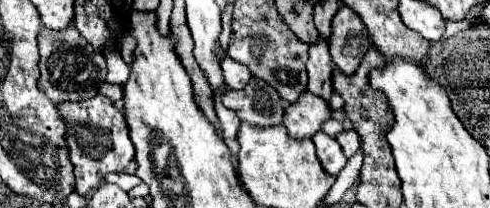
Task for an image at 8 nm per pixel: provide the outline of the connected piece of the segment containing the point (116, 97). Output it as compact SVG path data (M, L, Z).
M104 83L102 87L100 87L100 93L102 95L106 95L106 97L110 97L112 102L120 101L122 99L122 85L110 85L110 83Z

